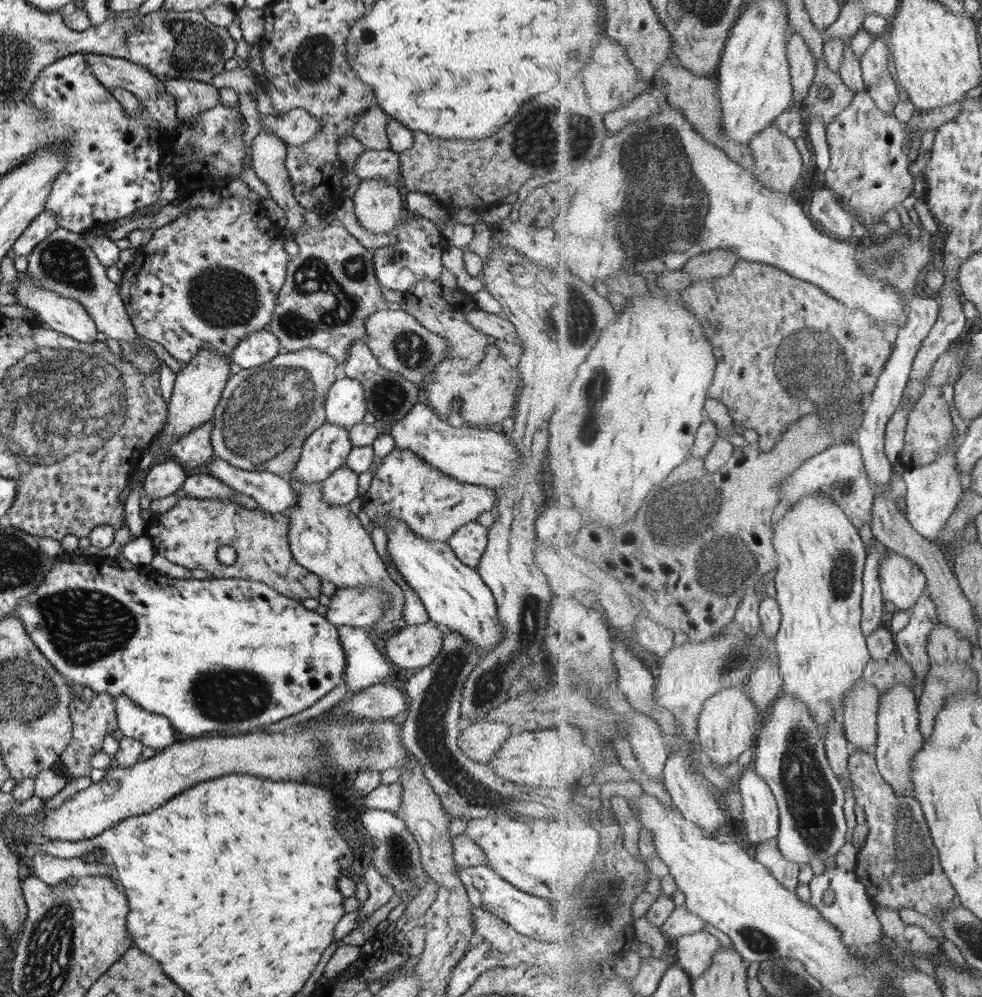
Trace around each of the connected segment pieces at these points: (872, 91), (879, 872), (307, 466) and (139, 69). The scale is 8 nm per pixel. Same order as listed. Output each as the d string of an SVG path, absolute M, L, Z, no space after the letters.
M888 36L874 38L873 43L866 49L861 59L866 84L865 95L876 101L877 106L881 110L891 113L893 108L897 106L897 102L901 100L901 96L899 96L899 86L897 86L897 83L899 83L899 81L897 81L898 78L893 78L893 74L891 74L891 70L889 70L890 47L887 46L888 41Z
M853 750L848 767L854 799L857 805L863 807L869 826L865 844L857 852L855 872L859 880L867 886L868 894L877 906L890 906L897 910L905 907L924 913L929 918L939 916L942 919L942 914L948 911L953 900L957 900L957 890L953 890L949 876L939 864L939 852L933 844L932 832L920 801L915 796L897 796L896 788L881 774L876 756L871 756L867 751Z
M325 422L305 439L295 469L285 478L288 480L297 479L302 483L320 483L330 476L333 470L341 468L351 447L348 429Z
M94 52L77 53L84 56L93 76L108 90L124 88L132 95L141 97L153 97L158 92L166 92L162 78L141 65Z

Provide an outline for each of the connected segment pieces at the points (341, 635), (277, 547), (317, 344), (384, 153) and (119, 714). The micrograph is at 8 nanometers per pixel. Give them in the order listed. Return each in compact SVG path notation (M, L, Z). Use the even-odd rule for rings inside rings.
M349 625L336 626L338 632L338 639L340 640L342 649L345 653L345 669L343 669L343 677L341 683L346 684L345 697L338 702L347 702L353 694L381 684L391 675L391 666L384 660L384 654L379 643L372 641L368 637L368 629L364 627L354 627Z
M178 495L177 502L172 508L160 515L152 515L145 521L144 534L148 537L155 553L177 566L189 570L203 570L206 575L217 578L257 581L294 601L302 601L305 598L317 599L320 594L321 579L295 562L288 547L288 524L289 519L277 512L268 514L264 511L246 510L229 500L198 499ZM225 544L232 546L236 554L235 563L230 566L221 565L215 558L217 547Z
M305 223L305 230L294 235L293 239L297 243L297 254L287 262L286 277L275 295L273 314L267 330L288 352L315 349L333 357L338 366L342 366L348 346L355 340L366 340L365 318L387 301L381 296L374 275L372 254L338 223L330 224L323 230L311 228Z
M390 148L363 151L356 157L353 173L363 180L381 180L387 184L400 184L400 162L398 153Z
M117 696L113 704L116 726L123 737L135 738L142 746L158 751L177 741L177 732L164 716L139 708L127 696Z

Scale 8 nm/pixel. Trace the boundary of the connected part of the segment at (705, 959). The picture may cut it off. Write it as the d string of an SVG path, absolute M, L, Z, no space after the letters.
M699 931L695 934L690 934L675 940L677 944L676 958L681 967L683 967L689 974L691 980L699 978L707 972L708 968L712 966L712 960L715 959L716 953L721 950L719 938L715 938L713 934L707 931Z

